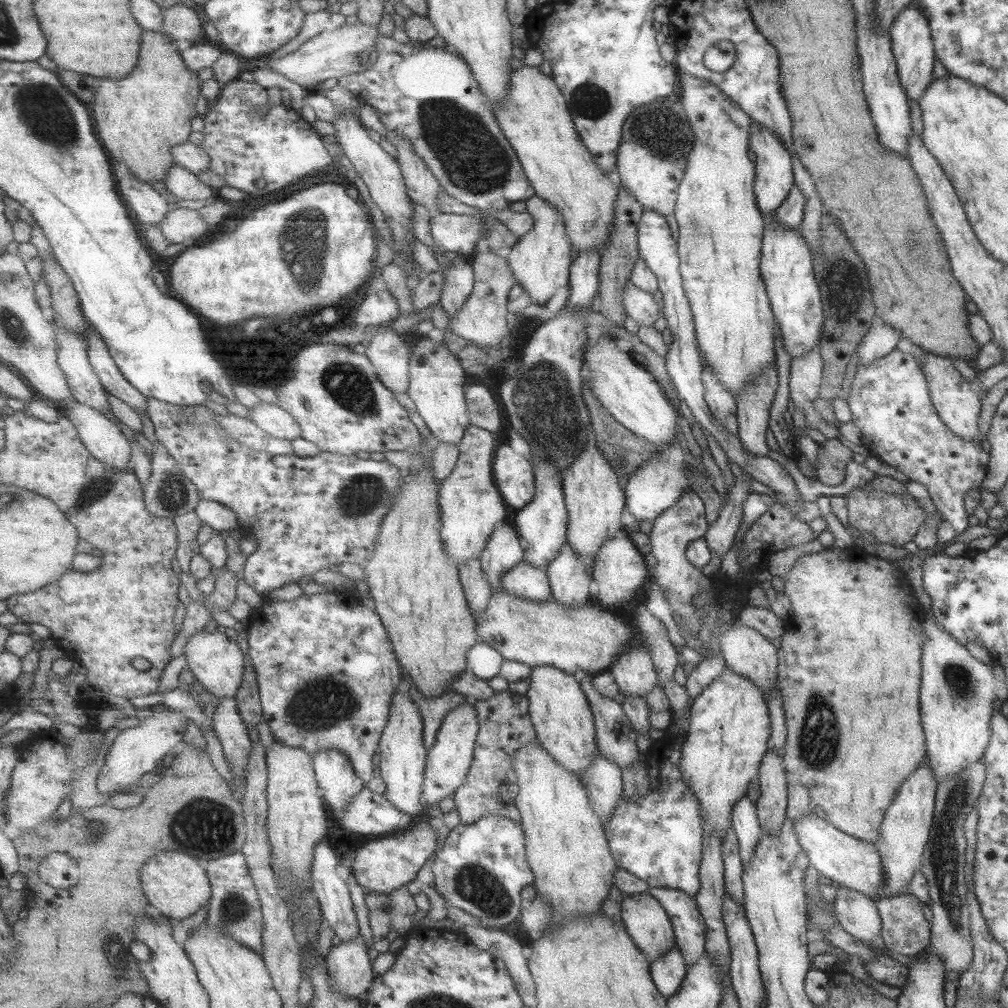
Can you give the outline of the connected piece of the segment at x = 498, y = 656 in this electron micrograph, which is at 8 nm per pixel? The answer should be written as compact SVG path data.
M481 641L470 652L468 658L469 670L474 671L484 680L492 680L492 678L502 674L505 660L500 650Z

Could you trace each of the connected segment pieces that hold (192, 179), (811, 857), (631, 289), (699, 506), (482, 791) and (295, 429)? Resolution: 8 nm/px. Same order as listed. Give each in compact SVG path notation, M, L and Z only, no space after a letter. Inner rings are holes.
M180 164L168 173L164 184L179 200L210 200L217 194L214 186L202 182L198 174Z
M816 813L792 821L793 831L806 853L810 866L814 866L822 876L830 878L837 886L854 889L868 895L872 900L882 898L877 894L883 889L883 868L875 844L862 842L838 830L833 824L818 817Z
M630 283L623 292L623 306L627 316L641 326L654 326L660 318L660 308L653 294Z
M687 488L682 496L679 496L678 502L667 508L653 524L652 531L648 536L652 546L651 554L658 563L656 569L651 572L650 579L666 593L666 600L672 608L673 614L678 613L683 618L689 633L696 636L703 618L701 618L701 612L691 604L693 596L698 592L708 592L710 595L717 585L717 582L711 582L711 577L703 574L702 569L690 564L685 554L692 541L707 534L709 525L705 514L705 504L696 491Z
M508 688L500 691L494 698L477 700L475 707L480 717L481 735L469 779L456 795L461 820L464 824L476 824L485 816L505 816L523 824L521 807L517 806L517 799L510 796L512 784L508 780L508 772L517 768L518 755L525 746L539 742L530 697Z
M264 402L258 408L249 409L250 419L254 419L271 435L291 441L305 436L301 422L281 404Z

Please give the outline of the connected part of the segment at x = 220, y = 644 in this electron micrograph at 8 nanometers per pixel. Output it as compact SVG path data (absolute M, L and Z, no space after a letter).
M224 629L216 630L214 633L201 630L188 643L186 656L188 669L194 672L196 679L208 689L208 692L215 694L219 701L237 698L245 684L246 654L240 648L240 644L230 638Z

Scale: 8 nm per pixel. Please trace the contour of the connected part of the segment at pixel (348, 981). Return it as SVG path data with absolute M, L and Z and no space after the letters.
M362 935L350 942L337 942L326 959L332 983L335 988L339 988L342 995L363 999L367 993L370 994L370 990L376 981L374 979L376 978L376 973L374 973L376 968L374 960L370 958L368 944Z

